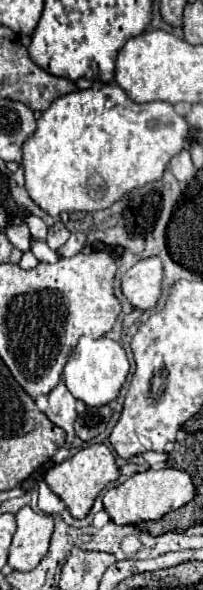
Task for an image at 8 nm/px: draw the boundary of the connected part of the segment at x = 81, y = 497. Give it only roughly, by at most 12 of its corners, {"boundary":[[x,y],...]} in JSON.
{"boundary":[[90,445],[54,465],[44,481],[84,519],[116,475],[112,451]]}

